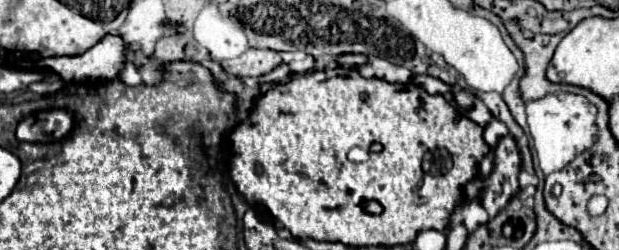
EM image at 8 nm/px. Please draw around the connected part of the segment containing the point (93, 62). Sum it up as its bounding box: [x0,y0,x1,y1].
[39,35,127,81]

